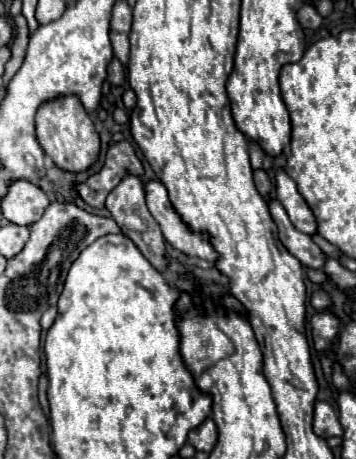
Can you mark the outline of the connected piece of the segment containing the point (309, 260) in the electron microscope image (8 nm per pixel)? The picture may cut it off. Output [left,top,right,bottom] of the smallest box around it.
[267,198,325,266]

